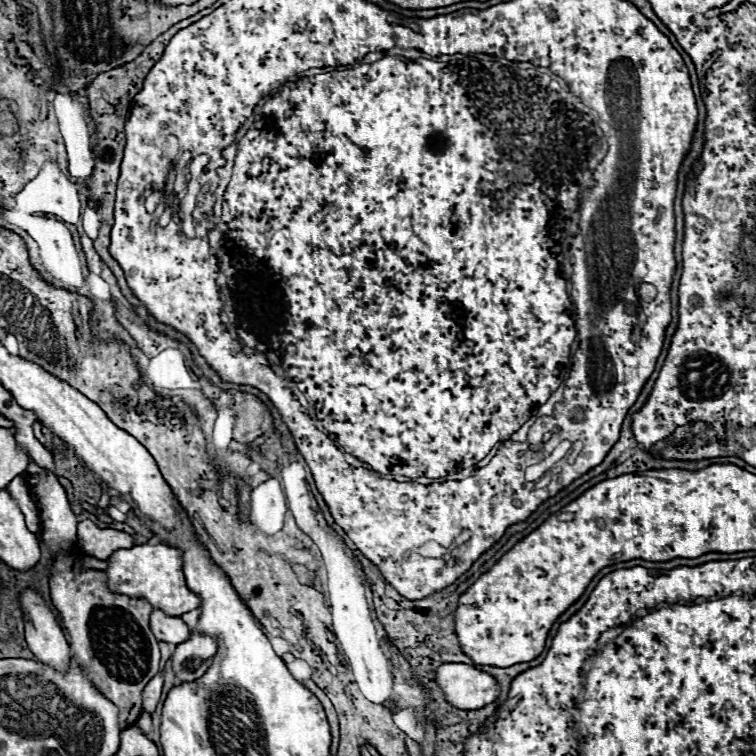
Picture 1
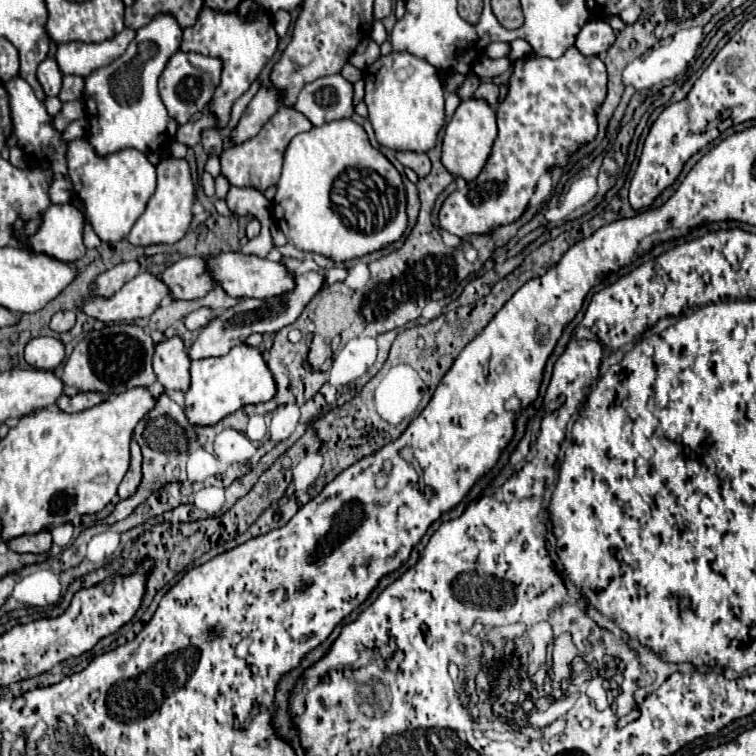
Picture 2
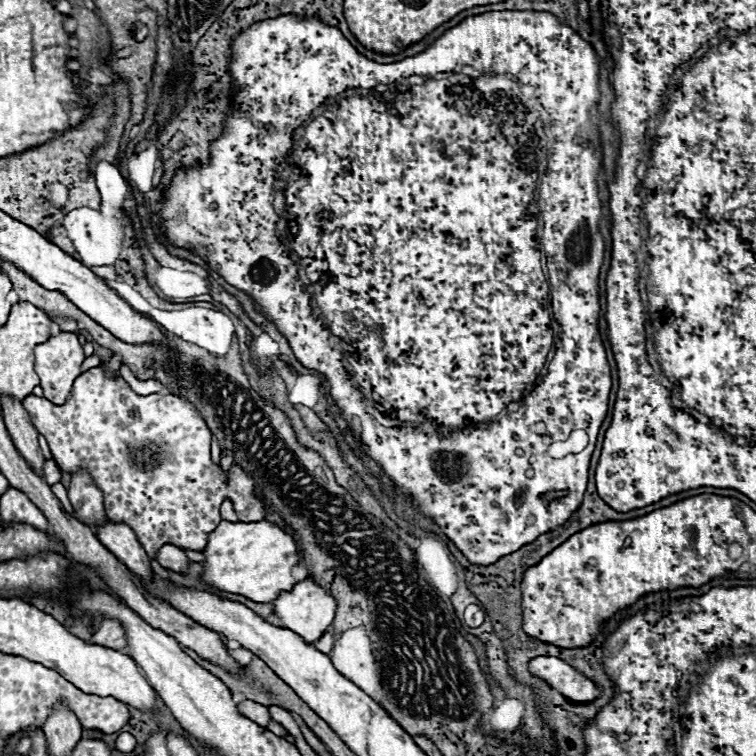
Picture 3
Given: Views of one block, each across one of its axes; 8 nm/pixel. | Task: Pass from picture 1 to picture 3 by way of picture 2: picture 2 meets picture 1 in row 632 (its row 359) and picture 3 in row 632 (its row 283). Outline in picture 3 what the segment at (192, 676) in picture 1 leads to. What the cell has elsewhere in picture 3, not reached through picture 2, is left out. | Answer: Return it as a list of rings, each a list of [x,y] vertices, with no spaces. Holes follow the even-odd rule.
[[[302,580],[298,582],[292,592],[284,592],[280,594],[276,600],[274,600],[274,614],[280,622],[280,626],[288,628],[288,630],[294,630],[298,636],[302,636],[306,642],[314,642],[318,640],[326,630],[328,626],[332,624],[334,620],[334,614],[336,614],[336,598],[324,590],[322,586],[318,586],[314,580]]]

